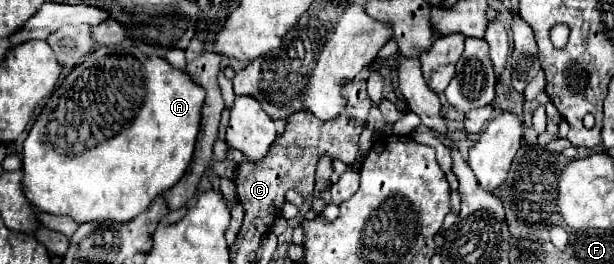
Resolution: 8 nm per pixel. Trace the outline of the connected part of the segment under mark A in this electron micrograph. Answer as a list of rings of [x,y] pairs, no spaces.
[[[99,46],[83,64],[79,64],[63,82],[61,86],[51,94],[47,100],[45,108],[37,116],[27,140],[23,142],[23,192],[27,200],[41,212],[55,214],[55,216],[71,216],[79,224],[83,222],[101,222],[101,220],[113,220],[113,222],[127,222],[141,214],[149,204],[163,194],[167,188],[177,184],[181,180],[183,172],[191,164],[191,156],[195,150],[195,140],[199,134],[199,124],[201,124],[201,108],[205,100],[205,90],[199,84],[193,84],[189,80],[185,70],[173,68],[167,60],[163,58],[149,58],[149,56],[139,56],[139,54],[129,54],[123,50],[123,46]]]

